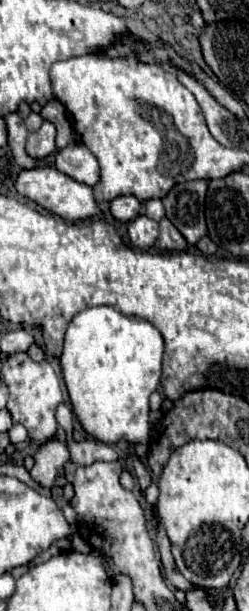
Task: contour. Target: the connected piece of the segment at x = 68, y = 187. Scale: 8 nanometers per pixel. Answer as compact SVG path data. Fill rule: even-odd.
M34 167L34 169L24 169L18 179L16 179L16 191L32 201L36 201L38 205L42 205L44 209L60 215L66 221L80 221L80 219L88 219L94 217L98 213L98 205L92 193L92 187L74 181L72 177L68 177L66 173L60 173L54 167Z

